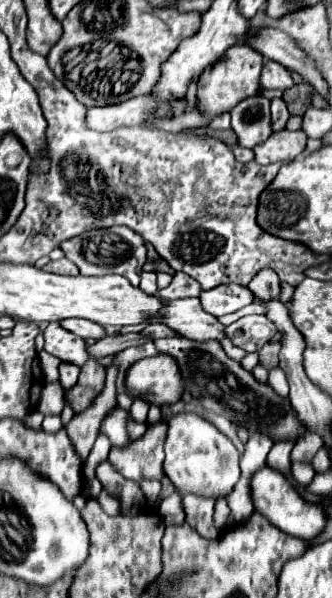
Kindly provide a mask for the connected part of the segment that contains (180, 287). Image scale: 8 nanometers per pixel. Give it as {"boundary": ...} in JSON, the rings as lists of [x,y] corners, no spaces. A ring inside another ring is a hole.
{"boundary":[[[175,273],[171,285],[165,287],[165,289],[159,289],[157,293],[159,293],[163,299],[197,297],[197,295],[201,293],[201,285],[199,285],[193,277],[189,277],[189,275],[185,275],[185,273]],[[169,295],[171,295],[171,297],[169,297]]]}

